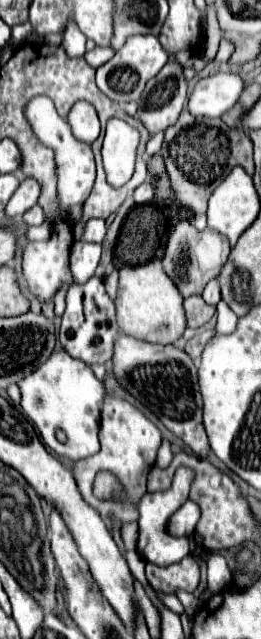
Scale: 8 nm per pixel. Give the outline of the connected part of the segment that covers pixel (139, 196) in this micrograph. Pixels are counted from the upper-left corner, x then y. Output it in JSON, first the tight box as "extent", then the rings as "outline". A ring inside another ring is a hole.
{"extent":[134,181,156,203],"outline":[[[146,181],[134,191],[134,199],[136,203],[148,203],[150,199],[154,199],[154,193],[156,193],[156,187],[150,181]]]}

